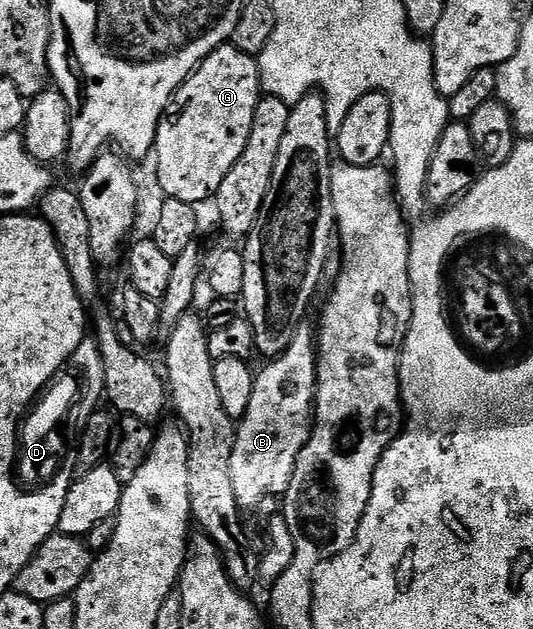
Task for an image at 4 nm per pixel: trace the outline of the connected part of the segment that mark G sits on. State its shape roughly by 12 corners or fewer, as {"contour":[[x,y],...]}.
{"contour":[[222,44],[157,124],[157,184],[201,206],[235,166],[261,69]]}

